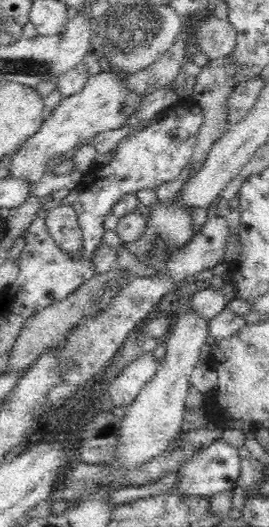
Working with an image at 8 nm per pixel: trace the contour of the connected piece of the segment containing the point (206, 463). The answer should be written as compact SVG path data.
M223 439L214 440L209 446L200 447L196 455L188 463L178 469L178 482L174 488L179 490L179 496L210 497L237 486L240 477L240 455L238 448L229 445Z

